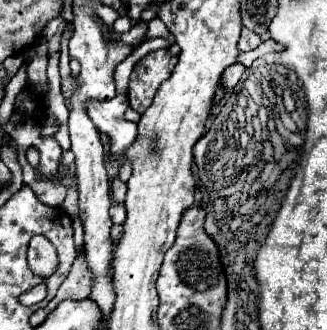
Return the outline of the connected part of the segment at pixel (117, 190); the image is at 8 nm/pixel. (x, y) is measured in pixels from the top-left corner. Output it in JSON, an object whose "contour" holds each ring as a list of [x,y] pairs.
{"contour":[[[115,176],[115,180],[111,182],[111,196],[115,202],[123,202],[125,200],[125,194],[127,194],[127,184],[119,180],[119,176]]]}

